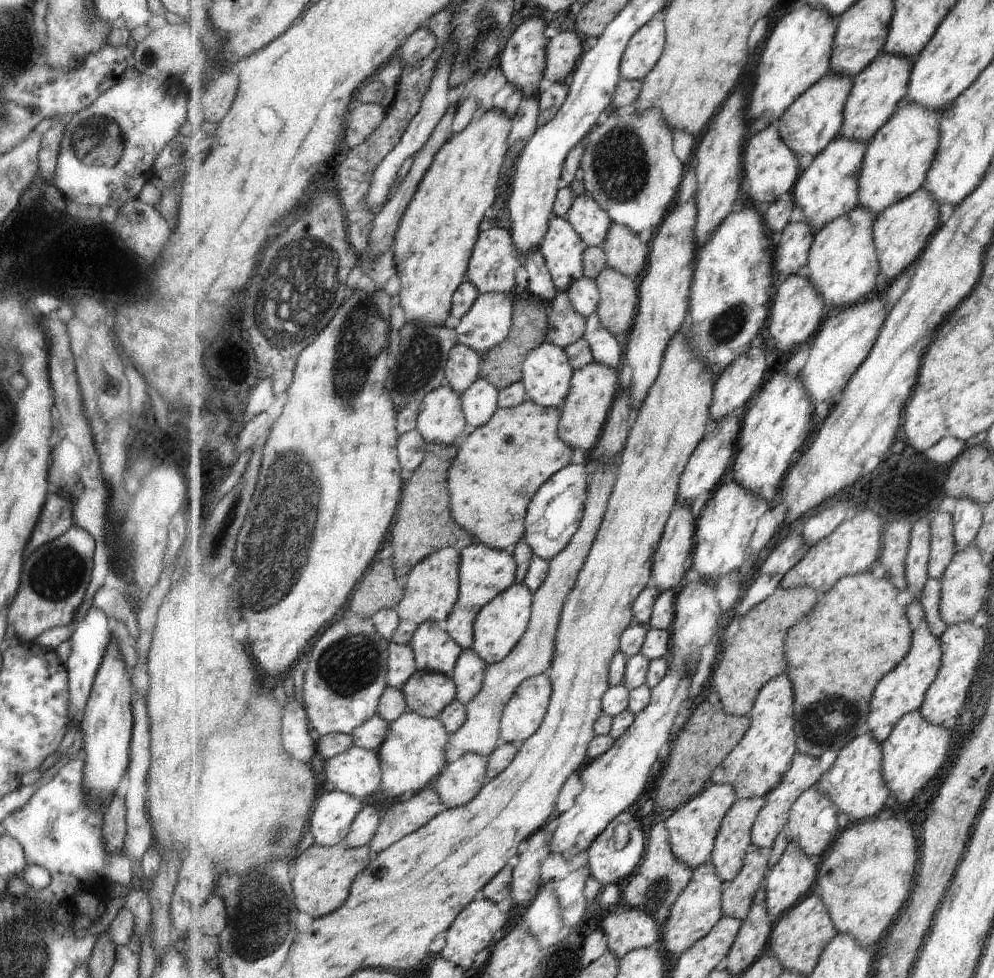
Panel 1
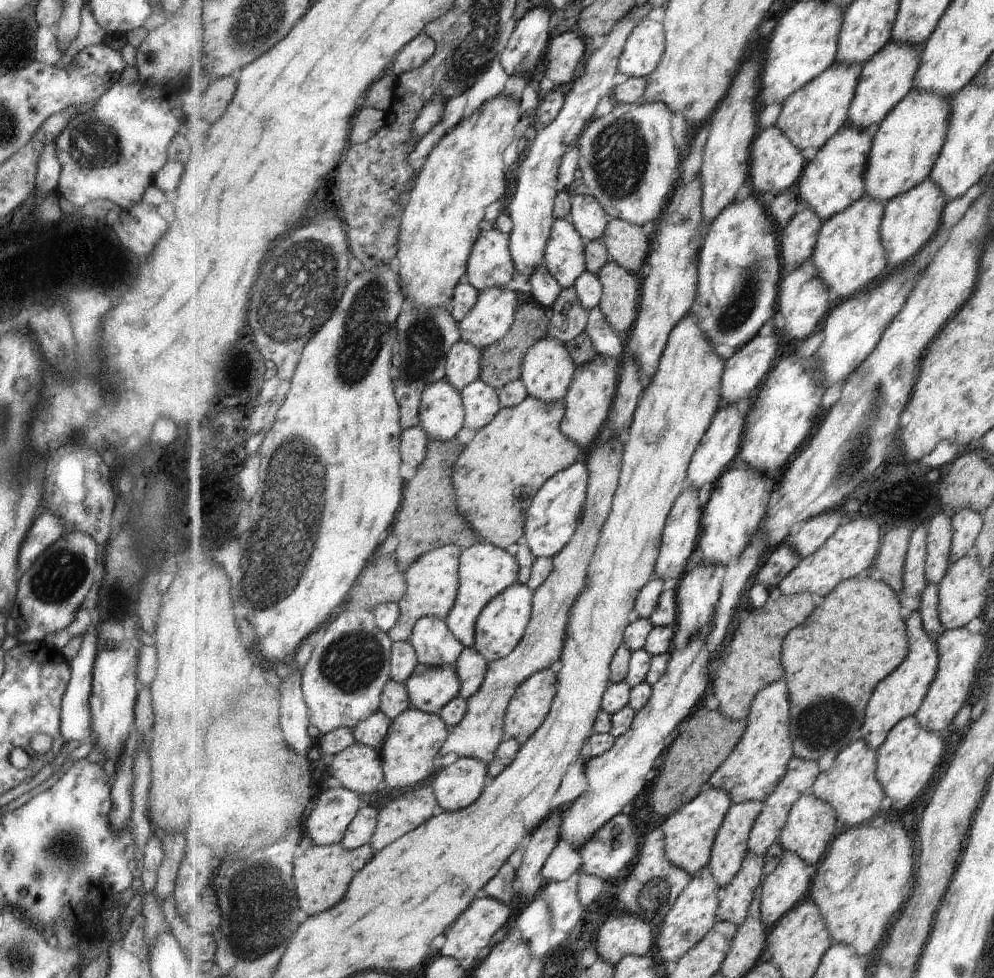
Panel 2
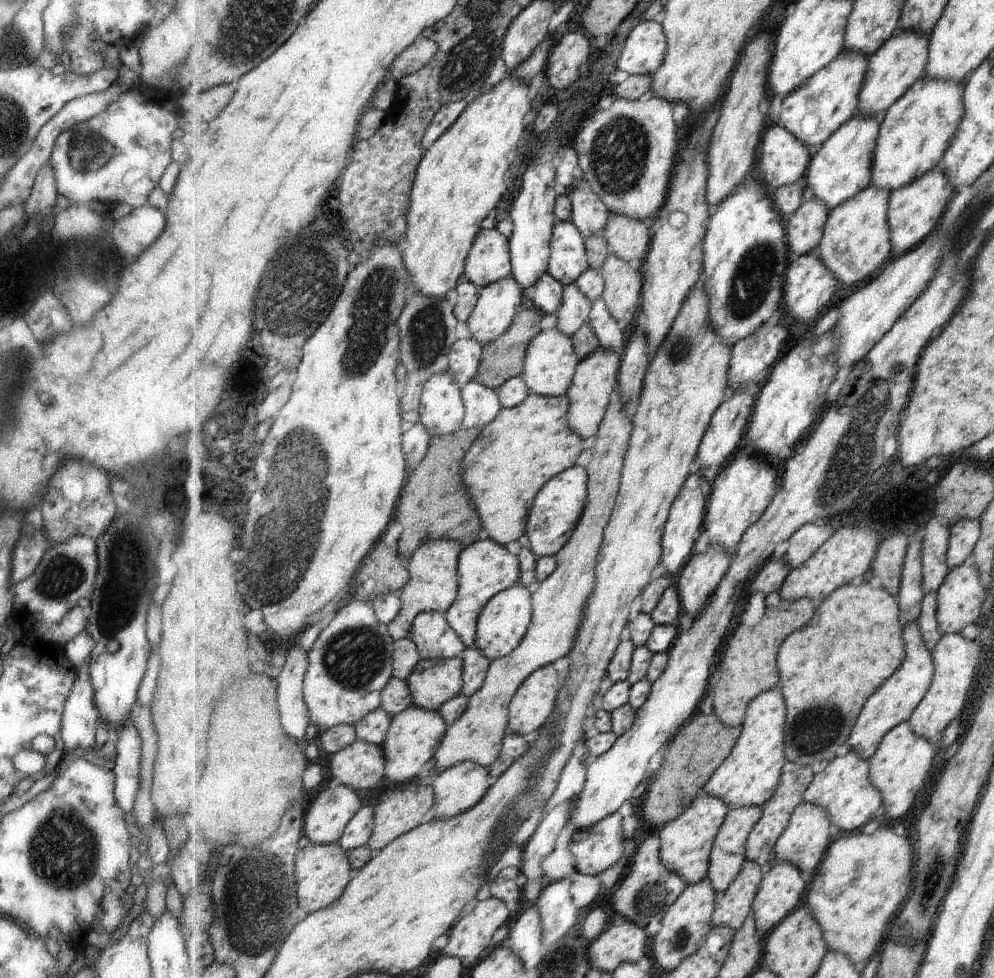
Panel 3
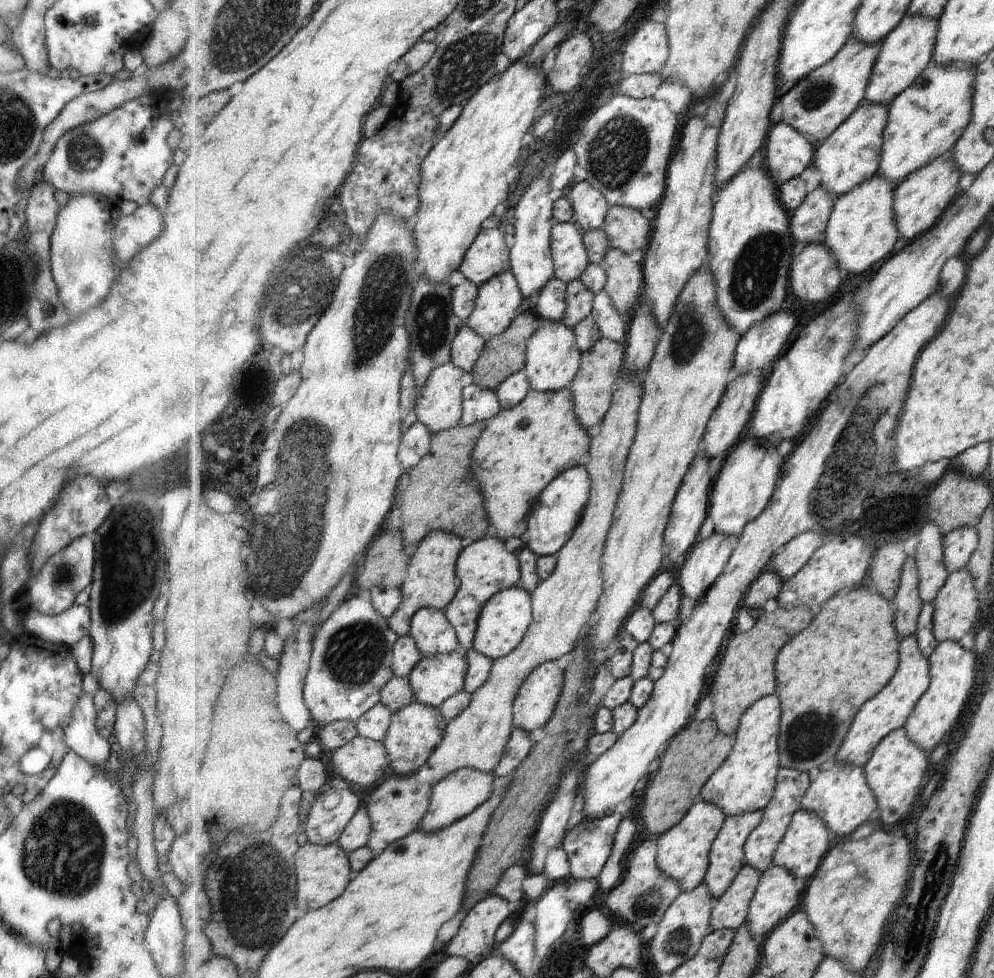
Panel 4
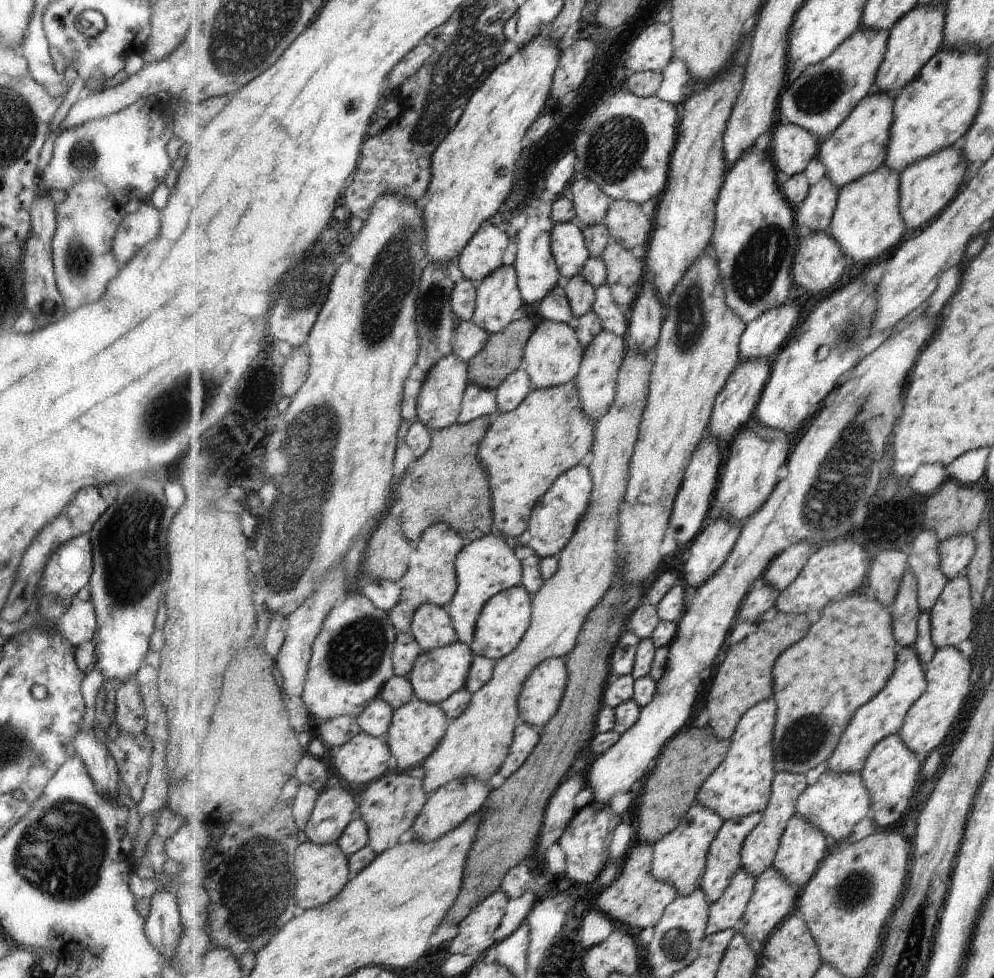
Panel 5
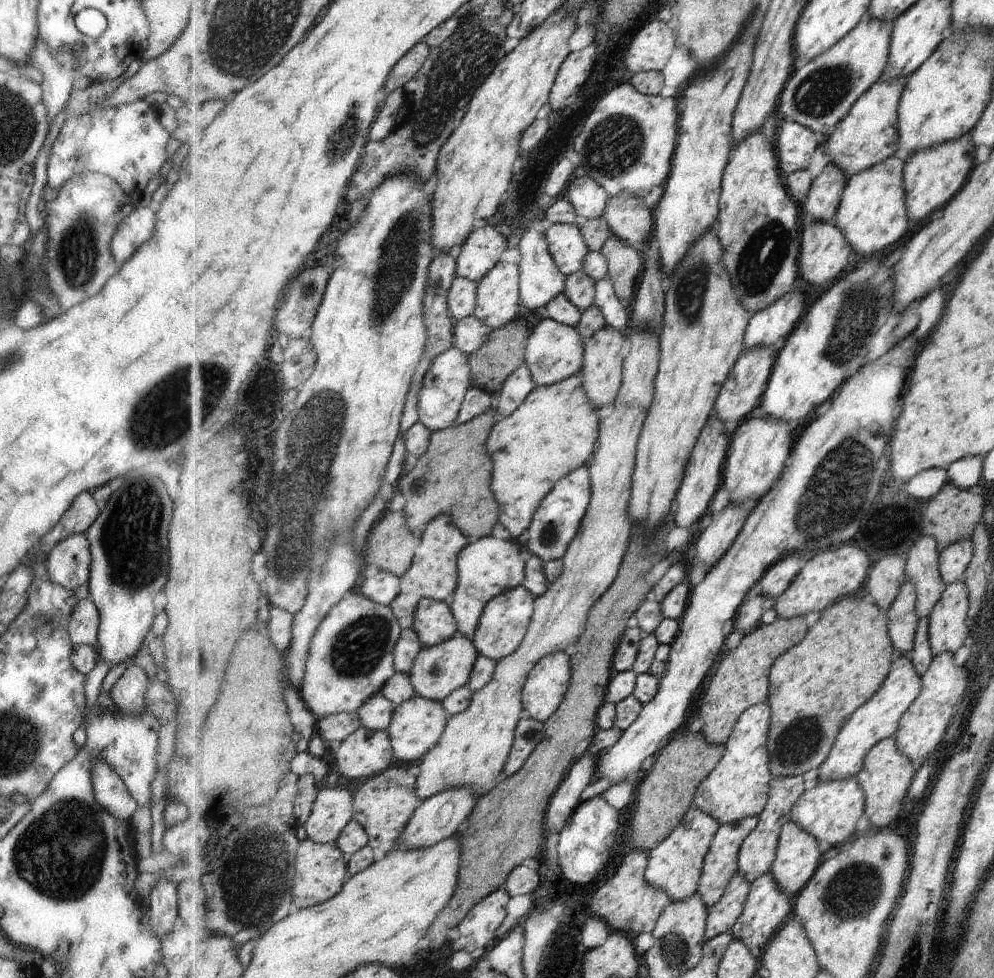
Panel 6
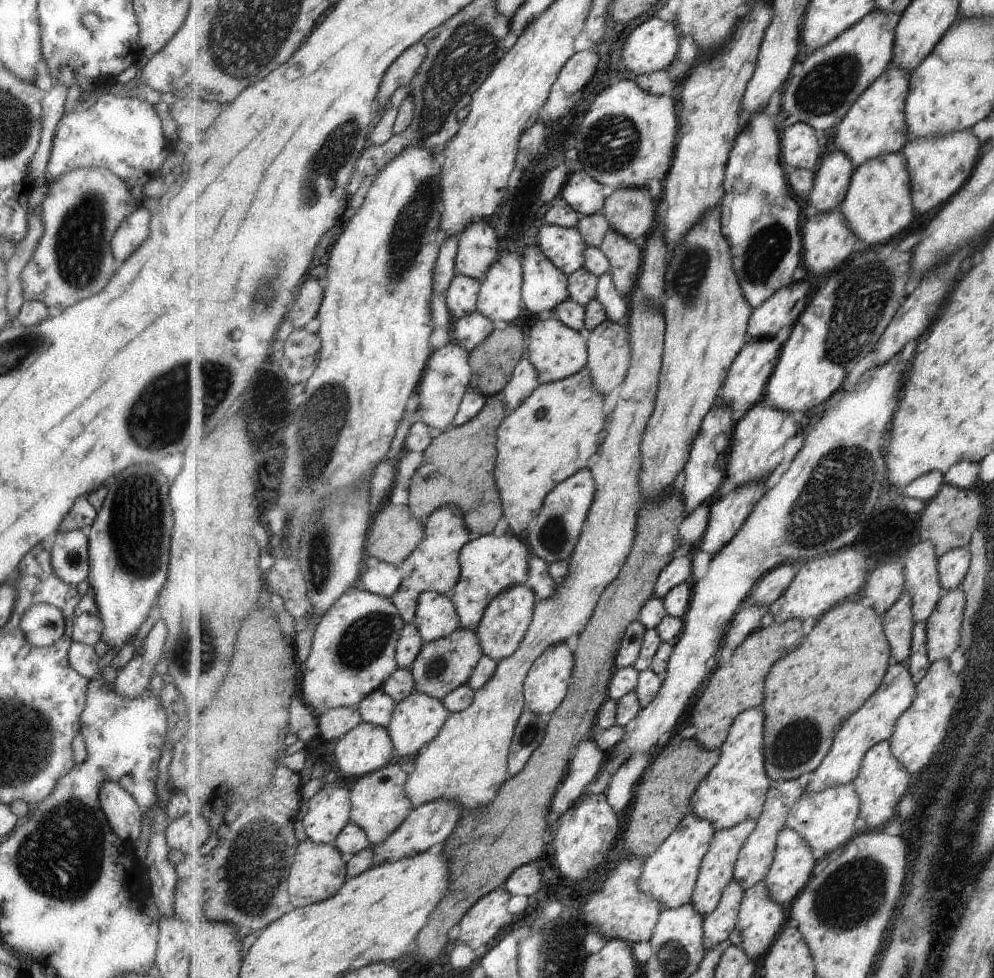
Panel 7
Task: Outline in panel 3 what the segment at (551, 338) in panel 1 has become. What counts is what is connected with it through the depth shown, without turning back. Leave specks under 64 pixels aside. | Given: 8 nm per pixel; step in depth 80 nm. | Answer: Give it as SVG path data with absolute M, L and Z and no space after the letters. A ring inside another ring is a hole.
M577 283L567 285L564 288L561 308L556 314L557 328L572 338L590 319L592 304Z

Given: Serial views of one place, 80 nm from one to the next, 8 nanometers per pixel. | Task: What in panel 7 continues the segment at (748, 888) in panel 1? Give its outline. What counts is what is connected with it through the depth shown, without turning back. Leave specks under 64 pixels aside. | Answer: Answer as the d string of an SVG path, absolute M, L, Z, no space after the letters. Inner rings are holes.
M733 881L724 890L720 905L704 916L704 945L707 949L718 947L729 940L732 930L740 921L740 910L745 896L744 887L739 881Z

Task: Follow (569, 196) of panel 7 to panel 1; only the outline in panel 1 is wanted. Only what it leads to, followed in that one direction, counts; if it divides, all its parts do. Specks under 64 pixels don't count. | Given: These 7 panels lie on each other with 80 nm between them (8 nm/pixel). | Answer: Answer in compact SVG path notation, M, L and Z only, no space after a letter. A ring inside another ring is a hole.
M579 195L573 203L567 220L573 228L584 238L588 246L602 247L608 237L609 229L613 224L600 203L591 195Z

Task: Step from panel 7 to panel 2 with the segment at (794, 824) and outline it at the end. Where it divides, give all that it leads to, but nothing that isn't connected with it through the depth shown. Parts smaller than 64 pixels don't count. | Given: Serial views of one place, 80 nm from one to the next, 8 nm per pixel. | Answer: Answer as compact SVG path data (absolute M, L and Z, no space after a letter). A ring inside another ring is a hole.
M864 740L855 741L837 754L833 765L827 771L821 772L809 792L833 806L838 820L847 829L867 824L875 816L880 815L885 789L877 780L877 757L876 751Z

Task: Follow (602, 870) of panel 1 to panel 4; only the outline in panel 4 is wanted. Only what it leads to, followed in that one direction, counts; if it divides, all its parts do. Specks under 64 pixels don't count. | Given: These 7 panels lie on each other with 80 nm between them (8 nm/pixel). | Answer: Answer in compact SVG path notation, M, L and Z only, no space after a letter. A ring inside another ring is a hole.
M615 812L605 815L601 818L589 818L587 816L577 825L566 833L562 848L568 854L571 872L570 880L595 880L599 878L599 872L603 870L603 866L607 864L611 850L613 850L613 842L615 842L615 834L619 830L623 816Z

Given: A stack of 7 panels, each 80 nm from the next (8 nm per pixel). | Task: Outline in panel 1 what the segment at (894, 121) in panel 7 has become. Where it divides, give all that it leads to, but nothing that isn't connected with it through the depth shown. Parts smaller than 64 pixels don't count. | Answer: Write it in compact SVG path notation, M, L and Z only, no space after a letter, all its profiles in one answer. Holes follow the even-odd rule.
M839 135L815 157L797 180L792 199L803 210L805 221L809 221L810 225L814 226L814 232L819 232L832 220L859 206L860 172L864 166L867 149L866 142L850 139L847 135Z

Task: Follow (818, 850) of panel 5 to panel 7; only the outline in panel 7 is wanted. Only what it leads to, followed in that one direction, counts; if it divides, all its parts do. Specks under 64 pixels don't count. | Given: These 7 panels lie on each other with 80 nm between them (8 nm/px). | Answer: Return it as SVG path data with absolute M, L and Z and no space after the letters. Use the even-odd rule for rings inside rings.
M786 826L780 832L776 857L774 858L771 870L769 870L764 880L765 886L768 886L770 897L775 902L789 909L800 892L813 878L812 874L815 864L817 864L817 860L813 856L813 849L809 846L808 841L801 836L800 832Z

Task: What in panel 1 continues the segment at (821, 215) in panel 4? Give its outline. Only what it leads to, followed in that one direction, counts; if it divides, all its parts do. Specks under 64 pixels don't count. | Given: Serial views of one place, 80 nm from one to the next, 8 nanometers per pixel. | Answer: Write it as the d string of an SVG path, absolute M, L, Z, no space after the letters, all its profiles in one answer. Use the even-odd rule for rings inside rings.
M809 221L789 223L776 239L776 269L779 280L795 273L802 273L808 264L812 244L817 232Z

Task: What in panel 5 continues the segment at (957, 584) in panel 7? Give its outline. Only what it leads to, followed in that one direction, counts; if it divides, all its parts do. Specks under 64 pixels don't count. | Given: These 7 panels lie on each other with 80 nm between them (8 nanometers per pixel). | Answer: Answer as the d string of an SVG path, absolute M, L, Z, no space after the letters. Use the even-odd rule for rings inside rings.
M960 534L940 544L942 571L949 580L965 575L976 553L973 534Z

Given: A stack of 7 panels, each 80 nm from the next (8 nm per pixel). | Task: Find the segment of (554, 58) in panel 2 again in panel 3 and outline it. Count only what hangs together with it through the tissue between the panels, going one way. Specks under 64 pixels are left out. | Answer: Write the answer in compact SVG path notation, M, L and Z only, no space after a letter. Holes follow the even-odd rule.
M575 32L563 35L552 46L545 76L546 82L555 88L569 88L581 76L581 66L591 58L589 40Z

